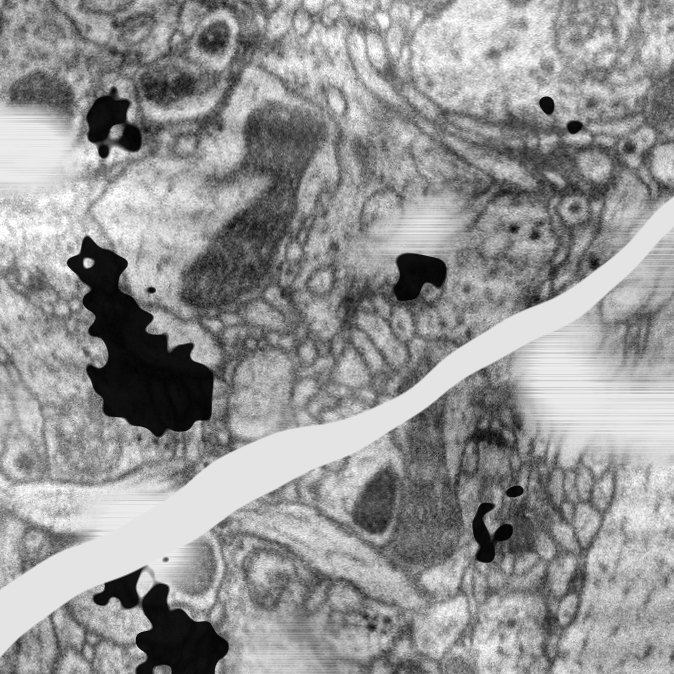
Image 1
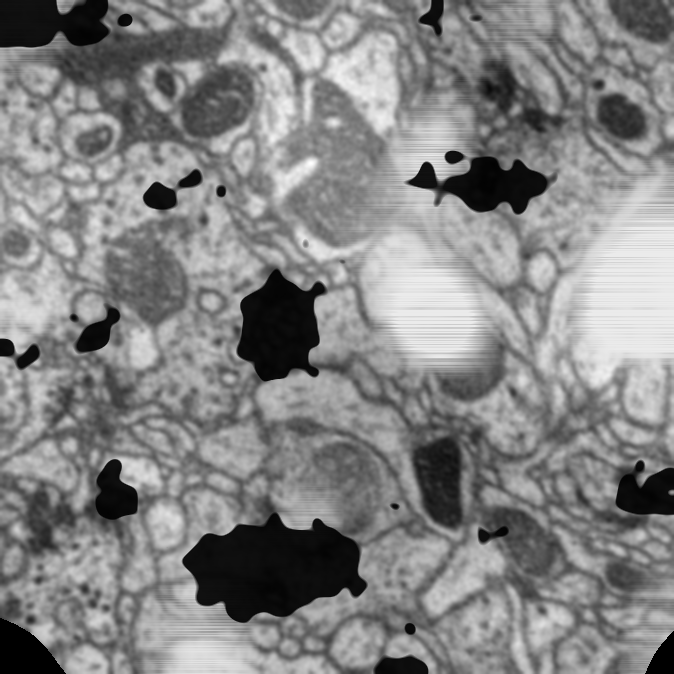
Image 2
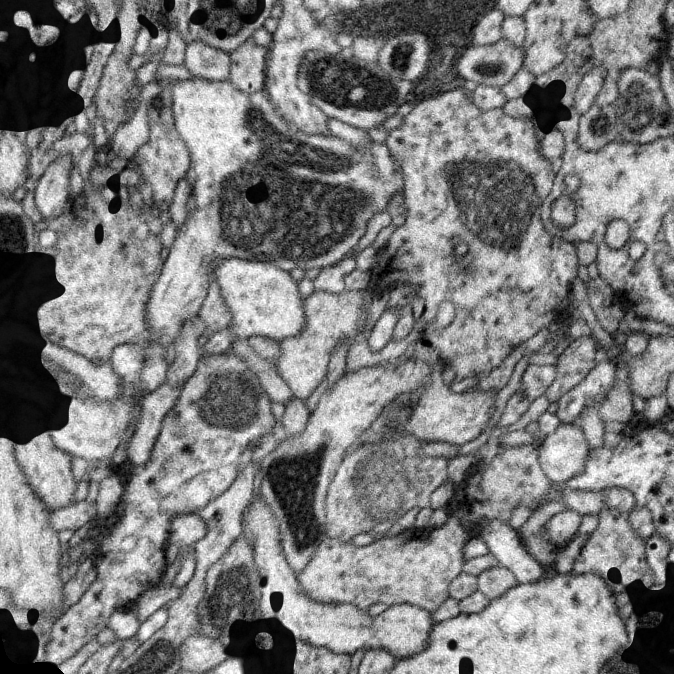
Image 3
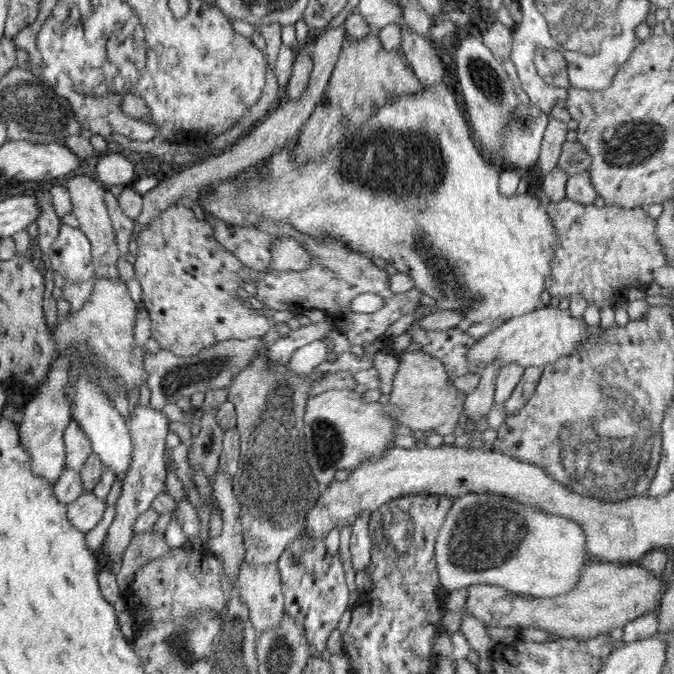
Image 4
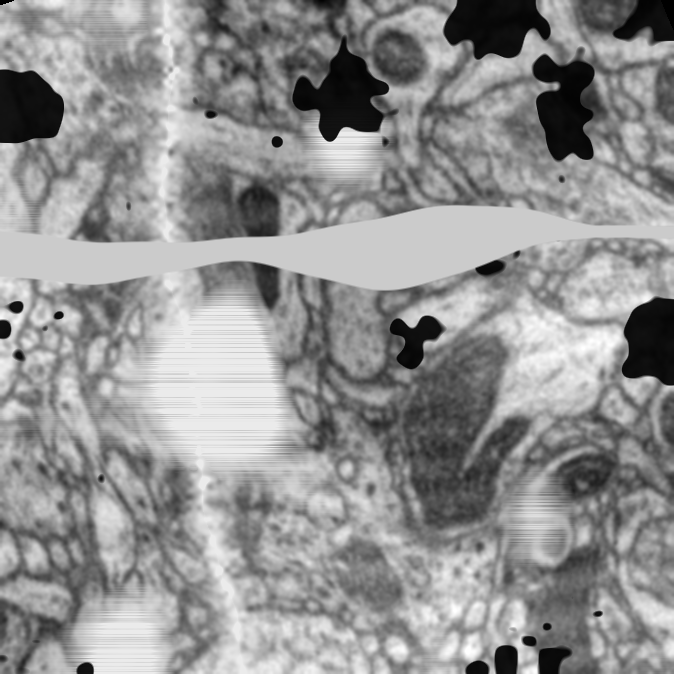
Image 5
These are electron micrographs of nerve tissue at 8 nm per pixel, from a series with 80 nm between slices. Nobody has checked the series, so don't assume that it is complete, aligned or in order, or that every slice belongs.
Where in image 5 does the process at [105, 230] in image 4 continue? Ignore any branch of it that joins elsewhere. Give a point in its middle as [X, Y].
[163, 608]

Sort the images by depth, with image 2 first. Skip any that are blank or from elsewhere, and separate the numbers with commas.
2, 3, 5, 1, 4

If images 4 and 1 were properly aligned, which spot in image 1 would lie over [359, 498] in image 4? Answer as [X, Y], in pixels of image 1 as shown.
[315, 548]

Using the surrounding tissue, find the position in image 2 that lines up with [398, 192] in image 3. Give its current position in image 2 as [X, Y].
[242, 220]

